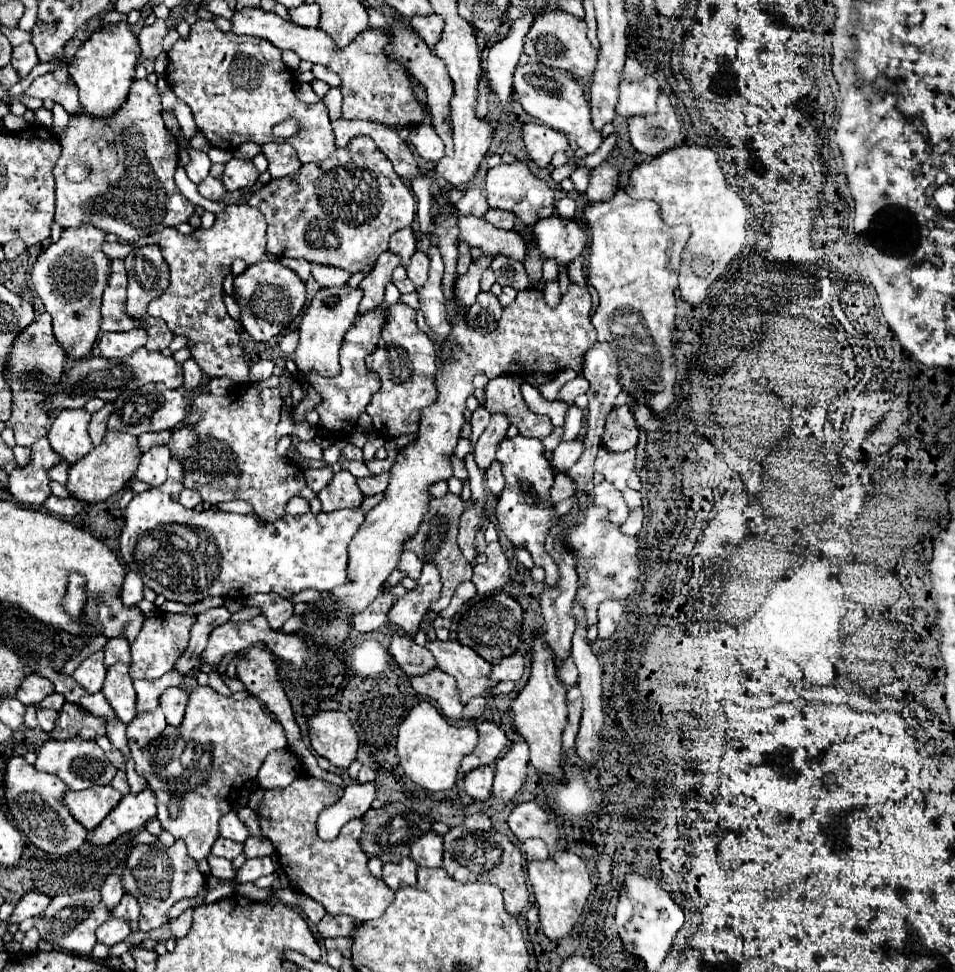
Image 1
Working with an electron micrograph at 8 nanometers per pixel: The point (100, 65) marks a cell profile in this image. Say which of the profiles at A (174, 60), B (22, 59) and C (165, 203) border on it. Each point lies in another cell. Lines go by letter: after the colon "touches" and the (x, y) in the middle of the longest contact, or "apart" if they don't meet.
A: apart
B: apart
C: touches (116, 112)

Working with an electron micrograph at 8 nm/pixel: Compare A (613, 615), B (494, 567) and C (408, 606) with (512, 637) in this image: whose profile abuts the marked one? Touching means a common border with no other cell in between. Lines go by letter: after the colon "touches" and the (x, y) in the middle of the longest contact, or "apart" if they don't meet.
A: apart
B: touches (489, 593)
C: apart

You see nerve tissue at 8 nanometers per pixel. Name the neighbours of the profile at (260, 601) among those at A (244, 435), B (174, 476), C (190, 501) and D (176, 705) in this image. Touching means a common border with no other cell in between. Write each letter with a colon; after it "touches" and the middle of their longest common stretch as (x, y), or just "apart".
A: apart
B: touches (268, 593)
C: apart
D: apart

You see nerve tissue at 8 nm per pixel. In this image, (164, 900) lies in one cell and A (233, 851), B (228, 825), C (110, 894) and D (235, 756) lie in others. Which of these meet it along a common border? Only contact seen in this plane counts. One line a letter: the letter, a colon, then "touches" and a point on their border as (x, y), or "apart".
A: apart
B: apart
C: touches (120, 879)
D: touches (186, 849)

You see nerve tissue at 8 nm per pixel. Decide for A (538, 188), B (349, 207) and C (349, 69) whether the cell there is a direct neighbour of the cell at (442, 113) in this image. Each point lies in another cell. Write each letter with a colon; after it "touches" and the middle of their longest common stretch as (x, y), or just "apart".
A: apart
B: apart
C: touches (395, 61)

